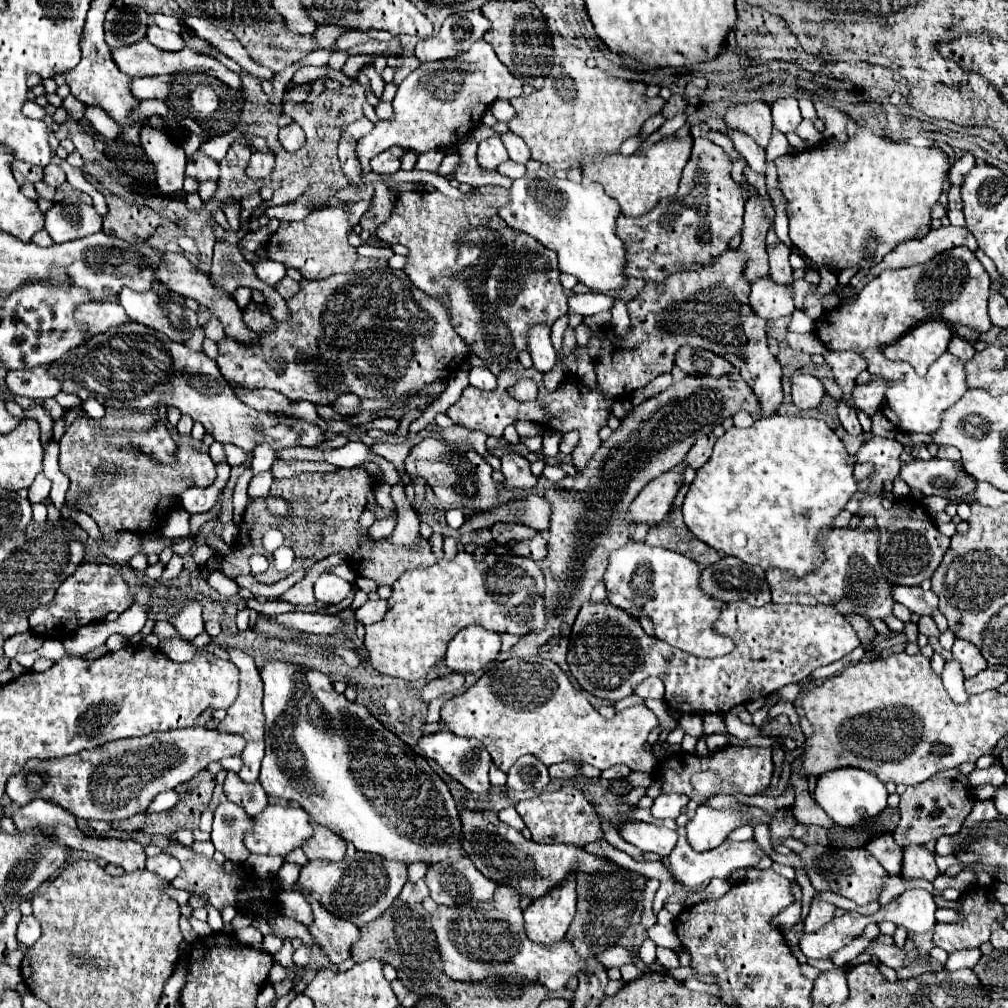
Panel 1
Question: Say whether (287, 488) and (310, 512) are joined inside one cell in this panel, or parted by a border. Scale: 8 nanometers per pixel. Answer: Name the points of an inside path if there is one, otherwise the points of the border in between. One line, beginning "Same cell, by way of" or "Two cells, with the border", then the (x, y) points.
Same cell, by way of (287, 491)

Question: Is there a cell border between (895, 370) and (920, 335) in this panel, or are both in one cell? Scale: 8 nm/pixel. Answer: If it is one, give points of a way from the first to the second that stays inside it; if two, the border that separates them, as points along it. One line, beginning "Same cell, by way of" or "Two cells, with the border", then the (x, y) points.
Two cells, with the border (883, 350), (884, 355), (888, 359), (892, 361), (906, 361), (906, 363), (912, 365), (919, 376), (924, 376), (934, 364), (934, 361), (936, 361)

